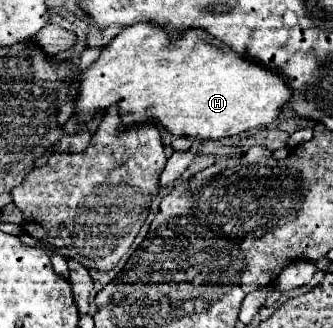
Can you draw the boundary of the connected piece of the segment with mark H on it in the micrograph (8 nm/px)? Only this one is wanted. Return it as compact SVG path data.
M152 22L124 28L112 42L106 44L92 68L82 72L80 76L76 100L80 122L88 122L98 108L106 110L108 106L118 102L124 124L130 126L152 120L156 124L162 124L172 134L186 134L190 138L218 140L224 136L240 134L248 128L272 124L282 112L284 104L288 104L288 100L292 98L286 78L274 68L264 68L260 62L248 60L238 52L232 52L232 48L216 46L214 42L216 40L208 36L208 32L198 28L186 28L176 38L170 38L166 28L160 28L160 24Z

